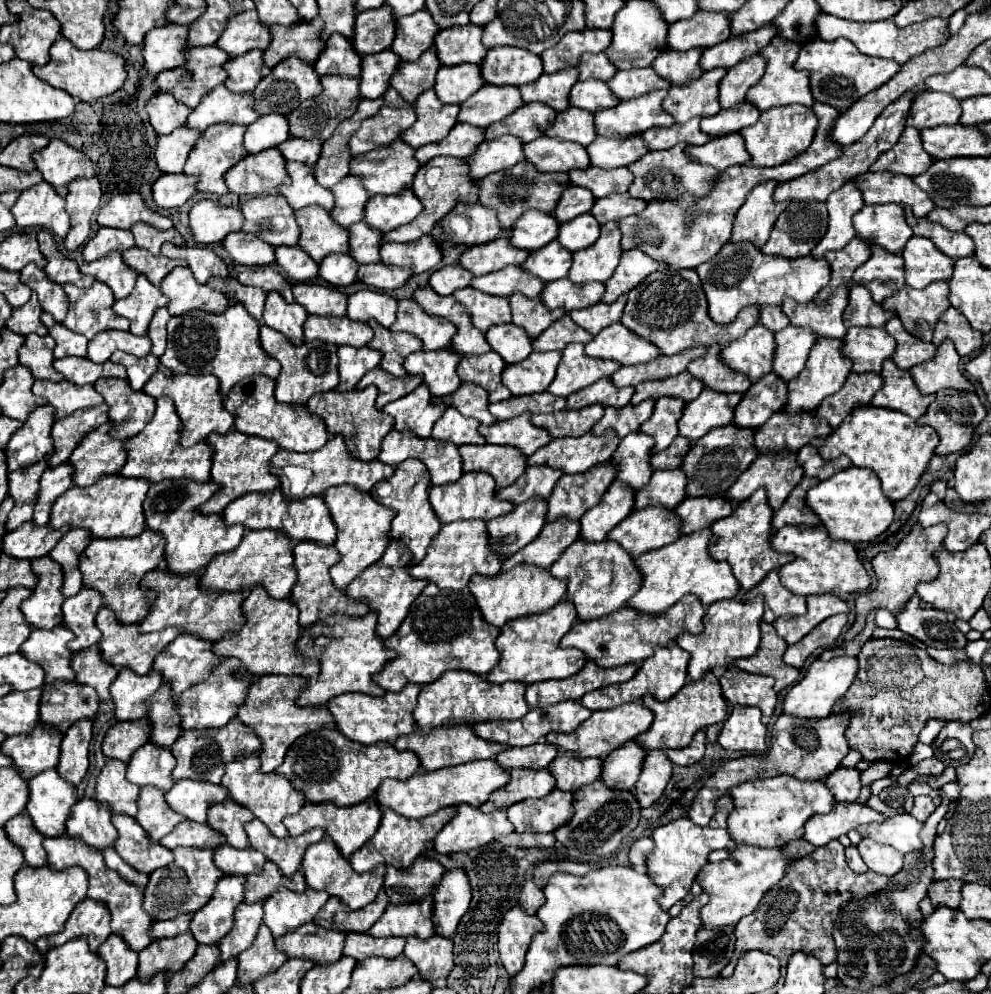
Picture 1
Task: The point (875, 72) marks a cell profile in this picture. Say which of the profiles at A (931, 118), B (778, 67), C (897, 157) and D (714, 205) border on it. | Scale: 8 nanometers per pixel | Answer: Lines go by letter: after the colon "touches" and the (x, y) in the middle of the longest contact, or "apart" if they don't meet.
A: apart
B: touches (807, 74)
C: apart
D: touches (829, 104)

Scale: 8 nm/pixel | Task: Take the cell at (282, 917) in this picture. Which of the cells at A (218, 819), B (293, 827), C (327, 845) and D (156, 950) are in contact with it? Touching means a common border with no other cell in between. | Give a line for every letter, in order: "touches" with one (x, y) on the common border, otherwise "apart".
A: apart
B: apart
C: touches (318, 891)
D: apart

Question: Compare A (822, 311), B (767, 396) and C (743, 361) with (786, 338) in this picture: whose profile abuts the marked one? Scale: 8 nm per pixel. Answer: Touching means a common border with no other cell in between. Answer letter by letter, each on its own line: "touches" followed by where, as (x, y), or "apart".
A: touches (805, 327)
B: touches (779, 376)
C: touches (774, 351)

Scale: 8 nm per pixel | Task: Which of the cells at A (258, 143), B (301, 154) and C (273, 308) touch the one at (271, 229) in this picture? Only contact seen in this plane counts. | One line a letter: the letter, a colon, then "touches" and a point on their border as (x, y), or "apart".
A: apart
B: apart
C: apart

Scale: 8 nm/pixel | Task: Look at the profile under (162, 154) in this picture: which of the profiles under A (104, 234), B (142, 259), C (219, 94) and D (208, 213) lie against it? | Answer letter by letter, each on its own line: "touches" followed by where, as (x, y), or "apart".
A: apart
B: apart
C: touches (193, 128)
D: apart

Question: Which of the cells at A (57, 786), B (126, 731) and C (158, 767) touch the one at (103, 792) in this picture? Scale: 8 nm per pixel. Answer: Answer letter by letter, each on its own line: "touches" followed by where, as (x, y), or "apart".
A: apart
B: touches (119, 759)
C: touches (129, 780)

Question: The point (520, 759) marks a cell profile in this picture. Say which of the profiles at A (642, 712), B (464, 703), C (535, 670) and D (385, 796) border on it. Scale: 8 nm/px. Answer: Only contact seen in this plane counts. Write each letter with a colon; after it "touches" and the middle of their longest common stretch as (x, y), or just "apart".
A: touches (552, 744)
B: apart
C: apart
D: touches (501, 766)

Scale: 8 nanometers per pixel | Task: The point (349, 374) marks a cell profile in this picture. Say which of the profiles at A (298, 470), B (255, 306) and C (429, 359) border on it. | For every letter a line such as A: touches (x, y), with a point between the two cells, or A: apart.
A: apart
B: apart
C: apart

